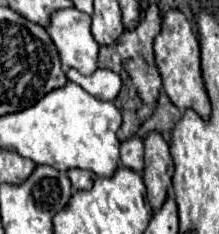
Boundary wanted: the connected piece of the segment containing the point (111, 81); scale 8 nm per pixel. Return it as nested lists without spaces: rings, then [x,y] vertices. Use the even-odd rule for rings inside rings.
[[[97,68],[91,76],[83,76],[77,70],[69,70],[67,78],[99,100],[115,100],[115,96],[121,90],[119,74],[105,68]]]

